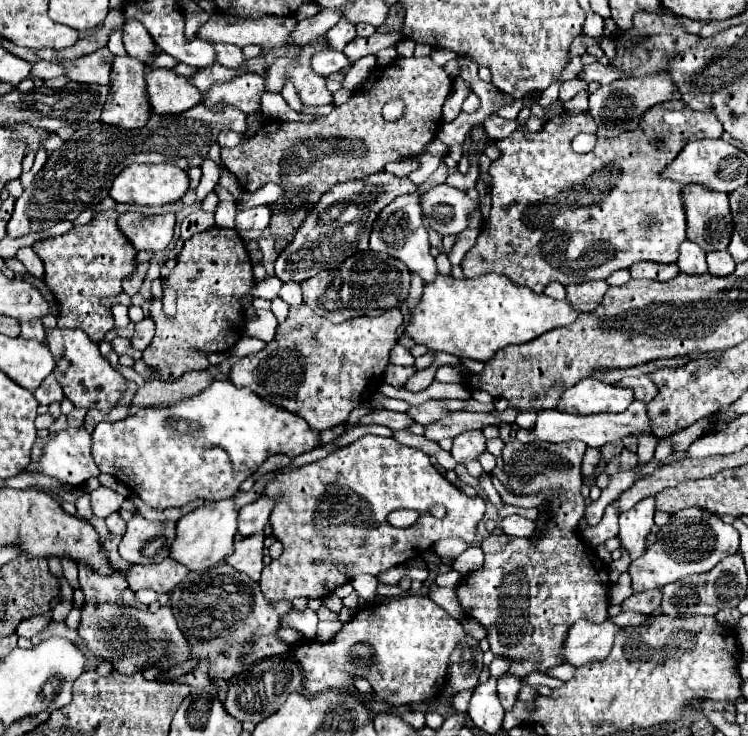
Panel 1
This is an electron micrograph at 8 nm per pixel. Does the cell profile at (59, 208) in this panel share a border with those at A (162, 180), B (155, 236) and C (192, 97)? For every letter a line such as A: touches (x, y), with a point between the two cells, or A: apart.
A: touches (140, 163)
B: apart
C: touches (168, 114)

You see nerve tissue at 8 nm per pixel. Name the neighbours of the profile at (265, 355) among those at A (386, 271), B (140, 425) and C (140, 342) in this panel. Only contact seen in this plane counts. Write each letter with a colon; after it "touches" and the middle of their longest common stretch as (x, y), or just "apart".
A: touches (345, 320)
B: touches (275, 404)
C: apart

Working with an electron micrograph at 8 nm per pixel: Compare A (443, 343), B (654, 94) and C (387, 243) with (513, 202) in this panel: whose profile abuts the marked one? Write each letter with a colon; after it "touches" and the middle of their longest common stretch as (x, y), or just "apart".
A: touches (508, 278)
B: touches (640, 121)
C: apart

